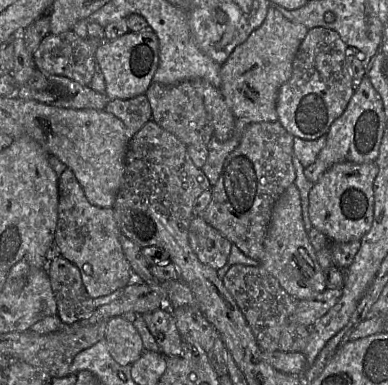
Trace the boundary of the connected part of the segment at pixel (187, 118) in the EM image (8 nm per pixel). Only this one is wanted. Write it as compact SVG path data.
M190 81L173 85L152 82L145 95L147 96L152 119L166 131L175 135L185 145L201 143L207 145L213 136L211 119L205 109L202 96Z

